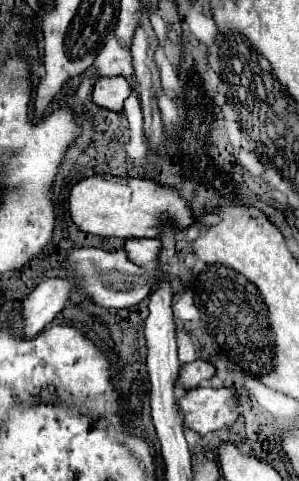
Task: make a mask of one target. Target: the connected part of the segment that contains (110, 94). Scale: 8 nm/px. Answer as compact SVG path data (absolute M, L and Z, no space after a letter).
M116 76L116 78L100 78L94 86L92 92L92 102L100 108L108 108L114 112L122 110L124 100L132 94L130 84L126 82L126 78Z

